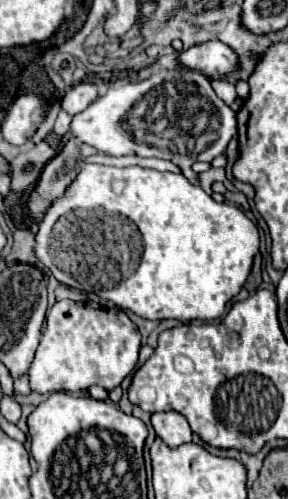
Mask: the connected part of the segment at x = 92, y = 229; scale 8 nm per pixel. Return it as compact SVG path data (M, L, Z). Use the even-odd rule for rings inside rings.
M83 164L63 198L51 202L39 222L33 254L65 286L93 292L99 298L111 300L147 320L177 318L189 322L215 320L225 312L227 302L241 292L251 272L255 254L259 252L259 242L257 226L237 206L225 202L217 204L203 188L193 186L183 174L139 166L115 168ZM123 218L131 220L141 232L141 250L139 242L129 242L129 228L115 230L117 226L121 228L119 220Z

